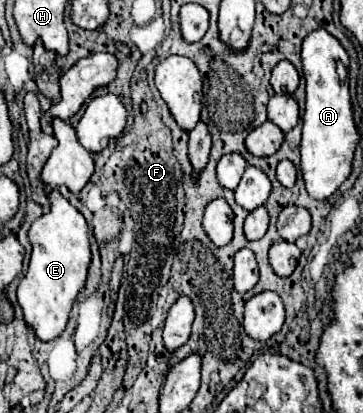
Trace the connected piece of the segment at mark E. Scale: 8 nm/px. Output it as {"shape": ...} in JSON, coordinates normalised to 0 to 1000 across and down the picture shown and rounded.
{"shape":[[[154,460],[132,475],[132,484],[138,513],[94,533],[77,557],[88,615],[77,659],[50,688],[50,736],[66,760],[66,780],[116,828],[149,823],[176,804],[193,751],[231,697],[242,644],[253,634],[242,542],[231,523]]]}

